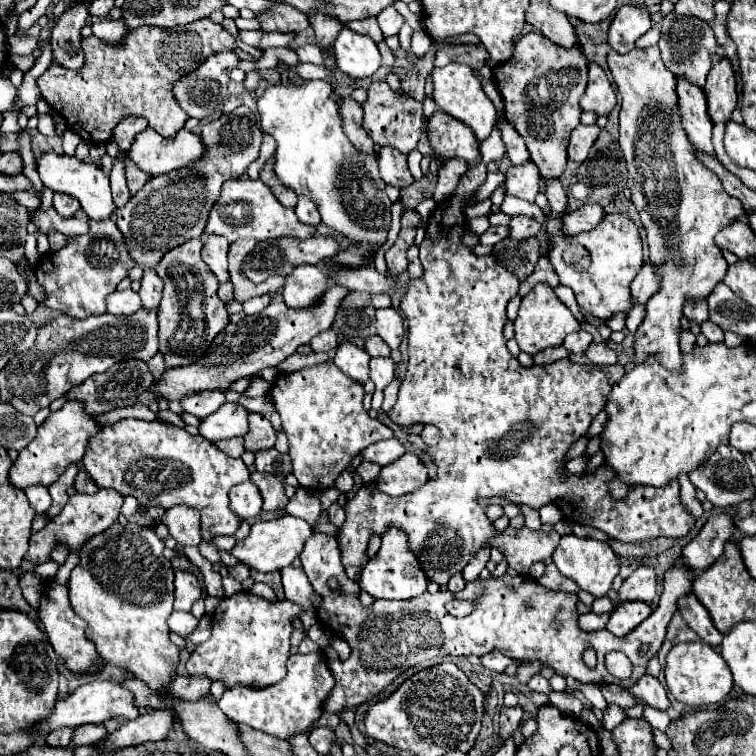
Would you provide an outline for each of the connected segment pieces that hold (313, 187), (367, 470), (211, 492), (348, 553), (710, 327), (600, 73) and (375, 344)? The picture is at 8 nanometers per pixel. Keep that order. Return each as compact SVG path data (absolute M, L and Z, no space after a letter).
M302 81L300 85L276 83L266 89L262 99L258 99L262 133L276 139L274 173L286 189L294 191L296 195L306 195L316 203L322 215L322 223L326 227L350 239L352 245L358 245L360 241L372 241L376 243L378 249L386 243L390 229L390 207L392 207L392 201L384 191L386 183L378 173L378 153L364 155L364 151L358 151L352 145L352 141L342 131L338 107L336 101L330 97L330 93L332 93L332 85L326 81Z
M362 461L356 468L356 473L362 477L364 483L376 479L376 475L380 473L380 465L378 463L372 463L372 461Z
M122 419L110 427L104 427L104 431L90 441L82 463L98 487L116 489L124 497L132 495L144 507L170 509L174 505L188 505L198 509L202 519L204 541L212 541L214 535L234 535L240 525L240 519L228 509L228 491L232 485L248 481L250 471L242 459L228 457L202 435L190 435L188 431L174 425L166 425L162 421L148 423L140 419Z
M480 161L470 167L462 177L460 185L450 199L440 203L436 211L428 219L426 237L420 245L420 261L424 265L424 277L410 281L408 293L402 299L402 309L408 317L408 371L398 391L398 401L390 409L388 419L400 427L412 427L416 423L436 425L440 429L440 443L436 447L426 447L418 435L410 435L414 447L426 449L438 465L438 475L430 479L416 493L408 493L404 497L384 495L374 487L368 491L364 485L356 491L356 495L346 503L346 521L338 529L336 541L342 551L344 567L366 563L366 545L372 535L384 535L388 527L398 527L408 535L408 547L416 551L420 559L420 567L424 567L424 575L428 581L438 585L446 585L454 573L462 573L468 565L470 557L484 545L496 547L504 553L508 567L516 569L522 575L528 575L528 569L536 561L546 561L554 553L560 535L556 531L544 533L532 531L528 527L512 529L498 533L492 521L486 517L484 509L479 505L480 498L506 497L512 503L526 503L534 509L540 509L546 503L556 503L568 521L582 523L604 531L606 535L626 541L638 543L654 537L684 537L694 527L694 517L680 503L680 485L678 481L668 487L634 487L630 489L626 501L616 501L608 493L608 481L614 477L608 467L600 467L590 477L564 477L564 465L560 463L570 445L586 435L592 419L604 409L604 403L610 393L610 383L606 375L592 365L572 363L570 359L560 359L556 363L538 367L522 367L516 357L506 349L506 339L502 335L506 323L506 305L518 293L520 281L516 275L500 267L490 255L476 257L470 247L466 247L460 239L466 229L466 217L462 213L464 205L470 205L472 193L484 183L486 165Z
M706 321L700 325L702 327L702 335L710 341L710 343L718 343L724 339L724 331L720 327L716 327L712 321Z
M590 63L588 71L588 87L584 97L580 99L580 107L584 111L594 111L596 115L608 115L616 105L616 93L612 83L608 81L604 69L598 63Z
M378 335L366 341L366 351L370 357L390 357L390 347Z

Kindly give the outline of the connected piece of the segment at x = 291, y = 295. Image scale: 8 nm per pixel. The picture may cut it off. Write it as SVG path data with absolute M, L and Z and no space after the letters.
M296 267L284 283L284 301L288 307L310 307L328 289L328 277L318 267Z

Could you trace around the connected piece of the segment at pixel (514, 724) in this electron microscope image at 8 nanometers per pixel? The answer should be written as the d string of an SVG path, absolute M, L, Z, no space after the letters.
M502 707L500 709L500 739L506 741L522 725L524 709L522 707Z

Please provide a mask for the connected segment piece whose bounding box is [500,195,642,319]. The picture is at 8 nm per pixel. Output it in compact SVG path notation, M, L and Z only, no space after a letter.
M506 195L504 203L500 205L500 211L510 217L528 215L536 219L542 227L546 227L546 233L550 233L548 235L550 263L554 265L560 277L560 283L574 291L578 305L586 313L596 315L600 319L608 319L616 313L632 309L630 283L642 267L642 239L640 239L638 227L630 221L628 215L610 213L592 231L586 231L580 235L564 235L560 231L560 223L550 227L550 217L542 213L542 209L536 203L528 203L524 199Z

